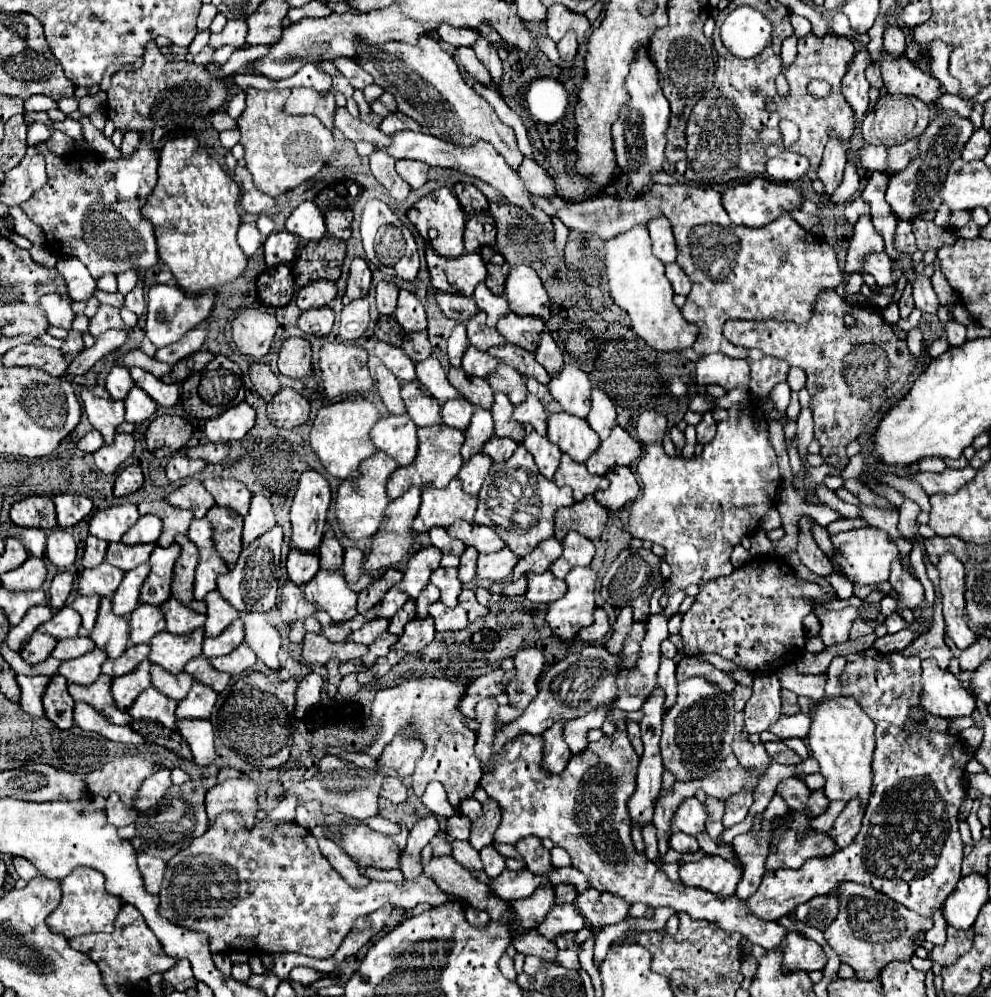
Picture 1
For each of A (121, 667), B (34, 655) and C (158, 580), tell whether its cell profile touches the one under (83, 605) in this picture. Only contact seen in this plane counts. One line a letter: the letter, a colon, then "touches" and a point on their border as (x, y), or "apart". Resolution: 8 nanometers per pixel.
A: apart
B: apart
C: apart

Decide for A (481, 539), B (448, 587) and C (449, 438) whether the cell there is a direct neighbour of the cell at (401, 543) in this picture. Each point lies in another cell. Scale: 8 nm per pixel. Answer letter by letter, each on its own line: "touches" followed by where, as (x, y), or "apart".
A: apart
B: apart
C: touches (405, 491)

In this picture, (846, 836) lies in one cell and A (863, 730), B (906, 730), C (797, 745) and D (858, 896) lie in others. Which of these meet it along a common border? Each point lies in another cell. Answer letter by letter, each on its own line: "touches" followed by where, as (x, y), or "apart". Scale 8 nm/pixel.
A: touches (857, 800)
B: touches (856, 833)
C: apart
D: apart

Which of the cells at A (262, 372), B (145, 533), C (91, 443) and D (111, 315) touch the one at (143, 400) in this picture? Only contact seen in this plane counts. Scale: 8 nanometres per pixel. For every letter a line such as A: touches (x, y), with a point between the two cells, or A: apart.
A: apart
B: apart
C: apart
D: apart

